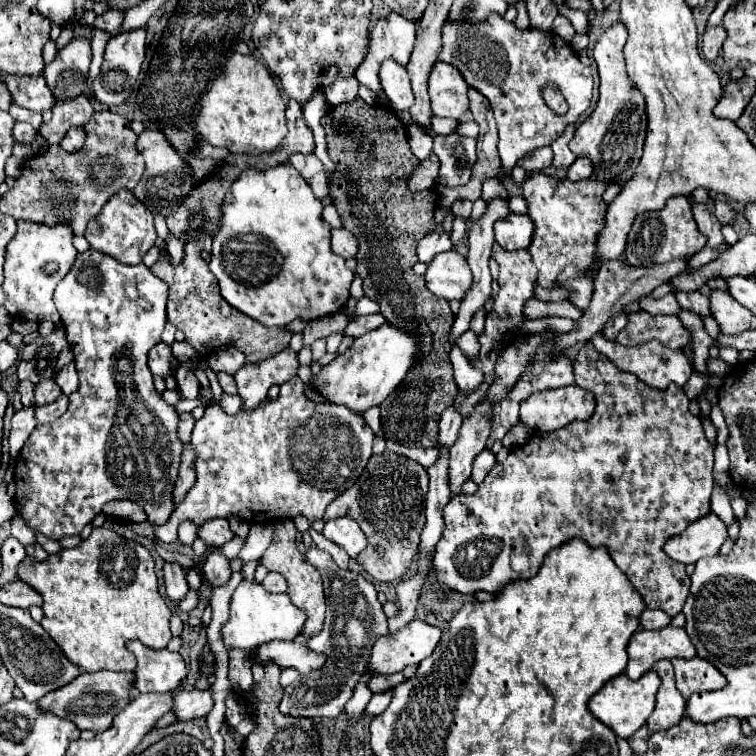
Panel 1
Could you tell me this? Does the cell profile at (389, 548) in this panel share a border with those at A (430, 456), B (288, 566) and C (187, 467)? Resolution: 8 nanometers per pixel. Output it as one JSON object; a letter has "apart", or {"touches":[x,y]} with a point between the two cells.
{"A":{"touches":[408,458]},"B":"apart","C":"apart"}

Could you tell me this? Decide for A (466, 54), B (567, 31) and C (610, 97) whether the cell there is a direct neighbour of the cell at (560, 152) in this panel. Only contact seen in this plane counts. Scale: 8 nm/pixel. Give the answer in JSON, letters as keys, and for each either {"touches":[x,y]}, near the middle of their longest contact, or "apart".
{"A":{"touches":[562,132]},"B":"apart","C":{"touches":[570,140]}}

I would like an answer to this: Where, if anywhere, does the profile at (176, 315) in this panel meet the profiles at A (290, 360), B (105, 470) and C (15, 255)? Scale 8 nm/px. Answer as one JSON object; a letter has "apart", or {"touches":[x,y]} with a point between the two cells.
{"A":{"touches":[266,358]},"B":{"touches":[167,290]},"C":"apart"}

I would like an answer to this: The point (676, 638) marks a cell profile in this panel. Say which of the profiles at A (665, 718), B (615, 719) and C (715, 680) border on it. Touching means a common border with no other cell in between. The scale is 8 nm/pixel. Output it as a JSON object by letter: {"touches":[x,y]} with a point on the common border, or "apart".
{"A":{"touches":[660,660]},"B":{"touches":[639,677]},"C":{"touches":[683,658]}}

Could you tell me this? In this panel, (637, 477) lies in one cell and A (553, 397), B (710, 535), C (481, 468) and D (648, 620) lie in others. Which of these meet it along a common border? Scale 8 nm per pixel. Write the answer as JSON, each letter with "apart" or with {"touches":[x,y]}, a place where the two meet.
{"A":{"touches":[576,420]},"B":{"touches":[677,535]},"C":{"touches":[487,474]},"D":{"touches":[659,609]}}

